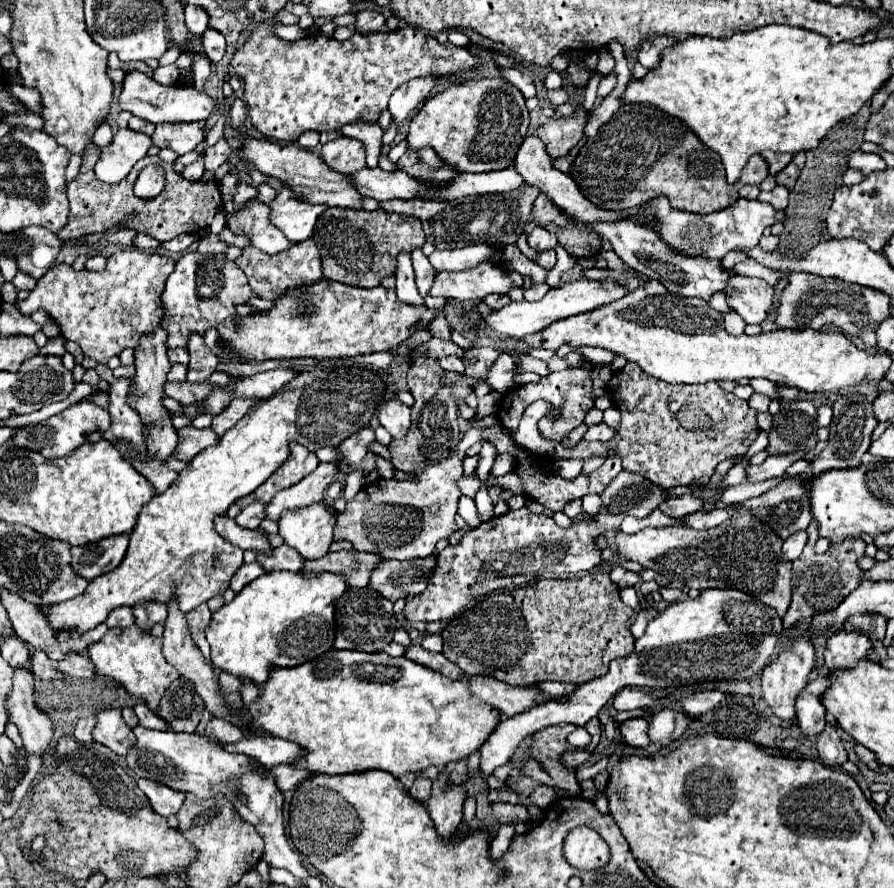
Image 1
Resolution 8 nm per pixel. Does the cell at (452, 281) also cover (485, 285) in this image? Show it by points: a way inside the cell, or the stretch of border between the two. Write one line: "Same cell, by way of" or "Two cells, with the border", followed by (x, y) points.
Same cell, by way of (466, 286)

